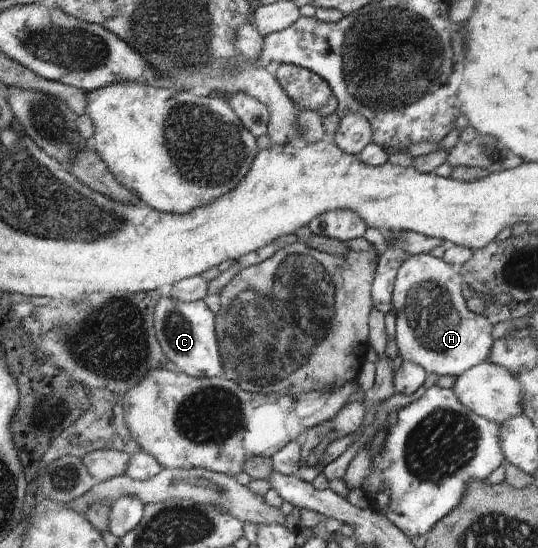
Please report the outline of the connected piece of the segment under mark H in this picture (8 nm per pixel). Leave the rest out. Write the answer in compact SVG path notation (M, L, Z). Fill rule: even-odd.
M429 253L407 256L399 266L392 291L396 319L395 342L404 362L421 366L437 376L460 376L488 360L493 342L493 325L474 314L462 296L465 289L457 269Z

